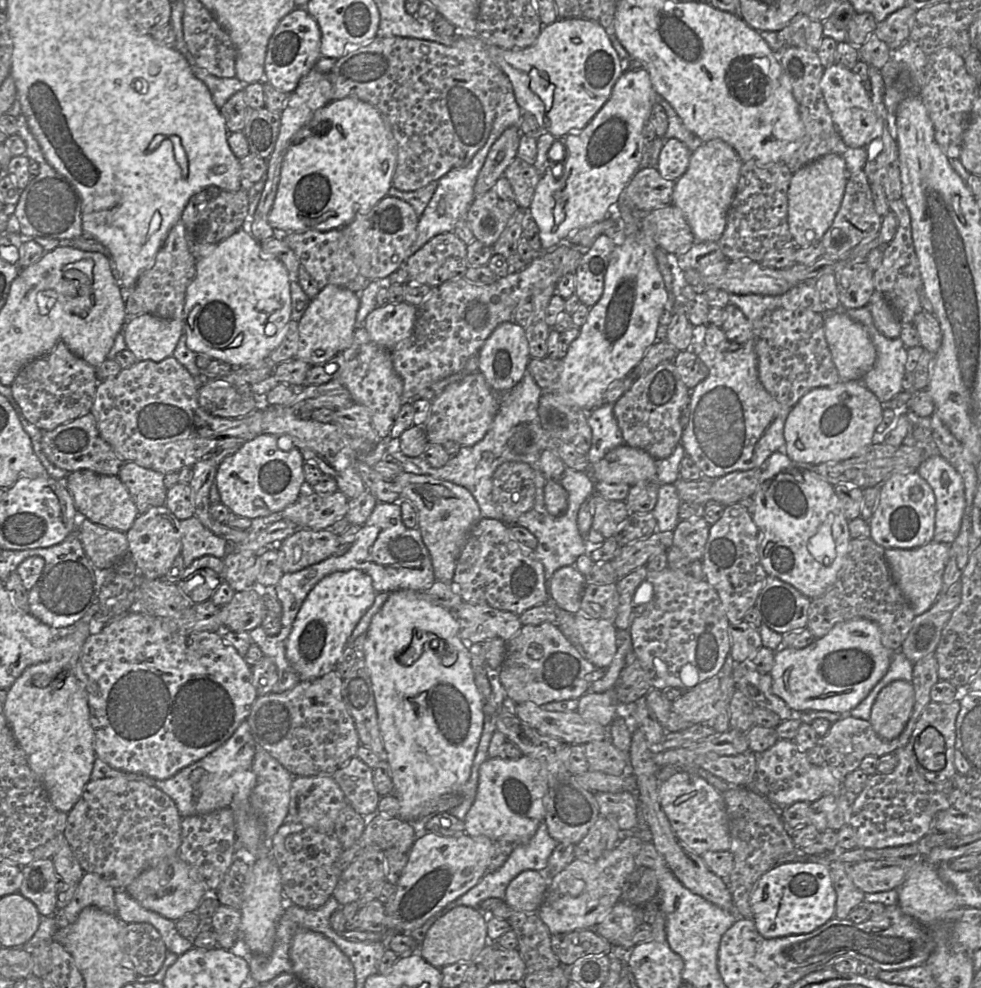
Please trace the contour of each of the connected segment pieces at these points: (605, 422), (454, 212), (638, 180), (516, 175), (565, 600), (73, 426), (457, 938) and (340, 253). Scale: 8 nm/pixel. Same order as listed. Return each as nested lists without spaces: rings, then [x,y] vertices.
[[[612,403],[604,404],[587,414],[587,422],[592,432],[592,444],[586,454],[590,465],[599,462],[610,450],[626,444],[613,407]]]
[[[485,143],[467,166],[452,169],[438,180],[437,188],[422,216],[419,218],[417,238],[406,253],[406,259],[417,252],[433,237],[447,232],[454,232],[455,227],[460,222],[466,222],[468,209],[474,200],[474,186],[488,153],[489,150],[486,150]]]
[[[655,167],[639,168],[625,187],[625,194],[635,209],[651,212],[672,204],[675,181],[660,175]]]
[[[516,157],[505,169],[503,177],[510,182],[518,207],[528,210],[541,179],[533,164]]]
[[[575,566],[562,567],[550,579],[549,596],[558,608],[575,615],[581,613],[581,598],[586,585],[586,577]]]
[[[91,412],[53,430],[43,432],[42,449],[52,464],[68,473],[89,470],[99,475],[117,475],[125,463],[101,437]]]
[[[472,907],[451,909],[428,929],[417,953],[436,968],[457,962],[469,963],[490,942],[487,936],[488,917]]]
[[[340,229],[327,232],[306,231],[304,233],[288,233],[283,240],[293,250],[300,265],[317,282],[319,290],[332,284],[360,294],[370,283],[362,276],[351,254],[348,238]]]

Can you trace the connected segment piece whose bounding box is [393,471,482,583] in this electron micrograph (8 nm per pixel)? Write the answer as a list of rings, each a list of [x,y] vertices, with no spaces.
[[[403,471],[393,482],[399,487],[400,501],[407,500],[415,507],[417,528],[429,551],[436,581],[451,583],[463,546],[473,527],[482,518],[476,500],[466,488],[446,480],[436,479],[430,475],[416,475]]]

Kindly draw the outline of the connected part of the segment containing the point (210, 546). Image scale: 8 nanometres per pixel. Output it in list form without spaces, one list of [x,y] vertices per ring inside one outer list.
[[[194,515],[180,521],[180,535],[185,568],[202,556],[223,559],[227,554],[227,541],[207,529]]]

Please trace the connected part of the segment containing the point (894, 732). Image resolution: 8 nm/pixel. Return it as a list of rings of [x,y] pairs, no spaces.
[[[895,680],[881,689],[872,706],[870,723],[886,740],[897,738],[907,725],[915,704],[911,682]]]

